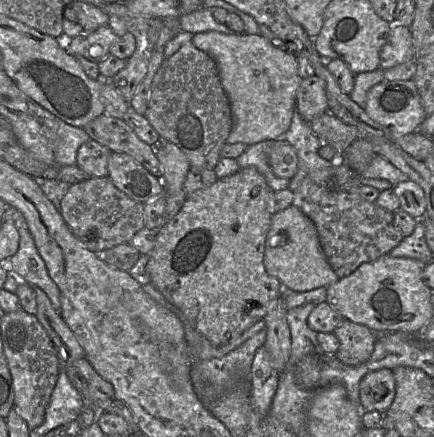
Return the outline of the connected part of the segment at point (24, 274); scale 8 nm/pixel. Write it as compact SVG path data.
M25 219L16 221L20 236L17 252L4 264L22 282L39 287L49 297L53 307L60 312L60 290L49 276L44 260L38 253Z

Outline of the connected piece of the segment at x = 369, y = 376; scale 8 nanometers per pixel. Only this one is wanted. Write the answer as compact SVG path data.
M382 368L365 374L359 384L359 401L365 411L386 413L396 393L392 370Z

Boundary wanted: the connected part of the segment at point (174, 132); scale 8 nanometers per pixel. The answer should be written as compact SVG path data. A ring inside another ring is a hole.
M192 41L184 43L171 57L164 59L157 70L151 83L145 116L160 138L176 145L187 156L191 166L214 170L232 129L230 102L221 84L215 60L196 48Z

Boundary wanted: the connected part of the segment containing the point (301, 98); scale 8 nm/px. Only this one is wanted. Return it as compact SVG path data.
M317 75L302 80L297 91L296 110L308 123L329 111L325 82Z

